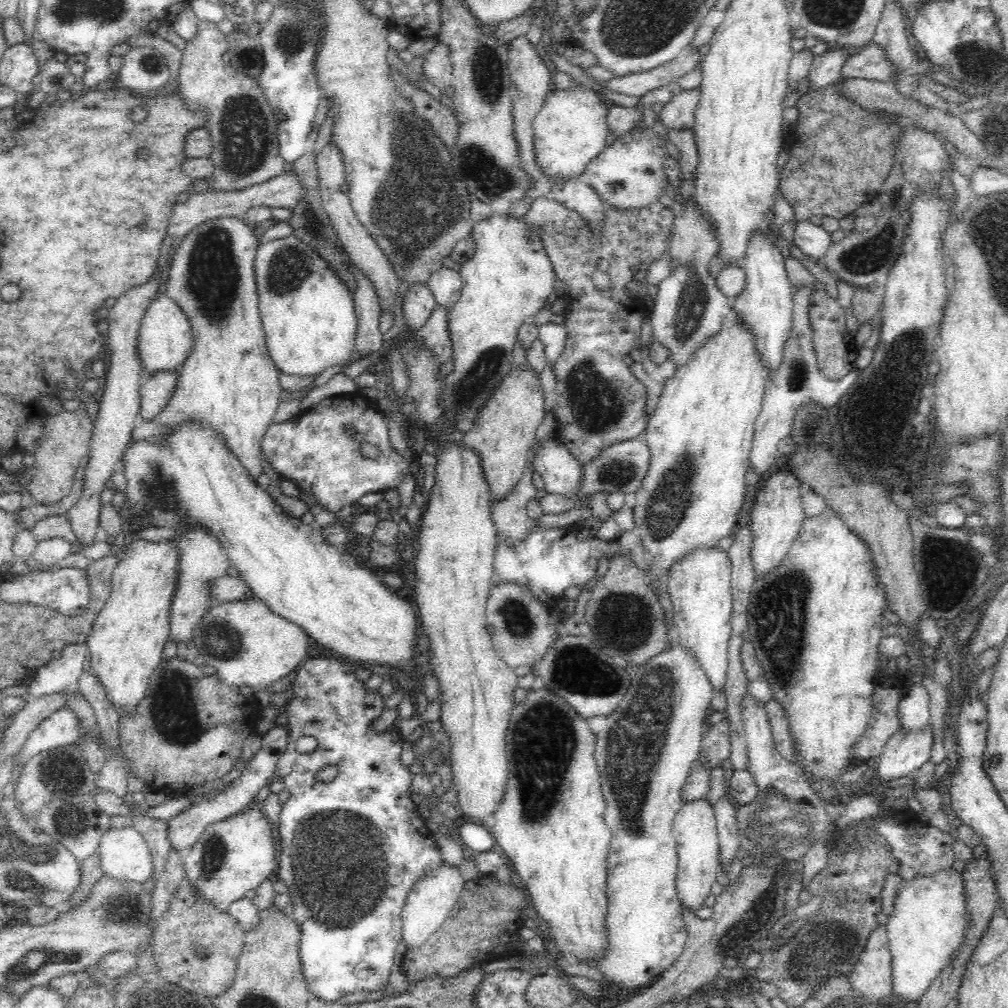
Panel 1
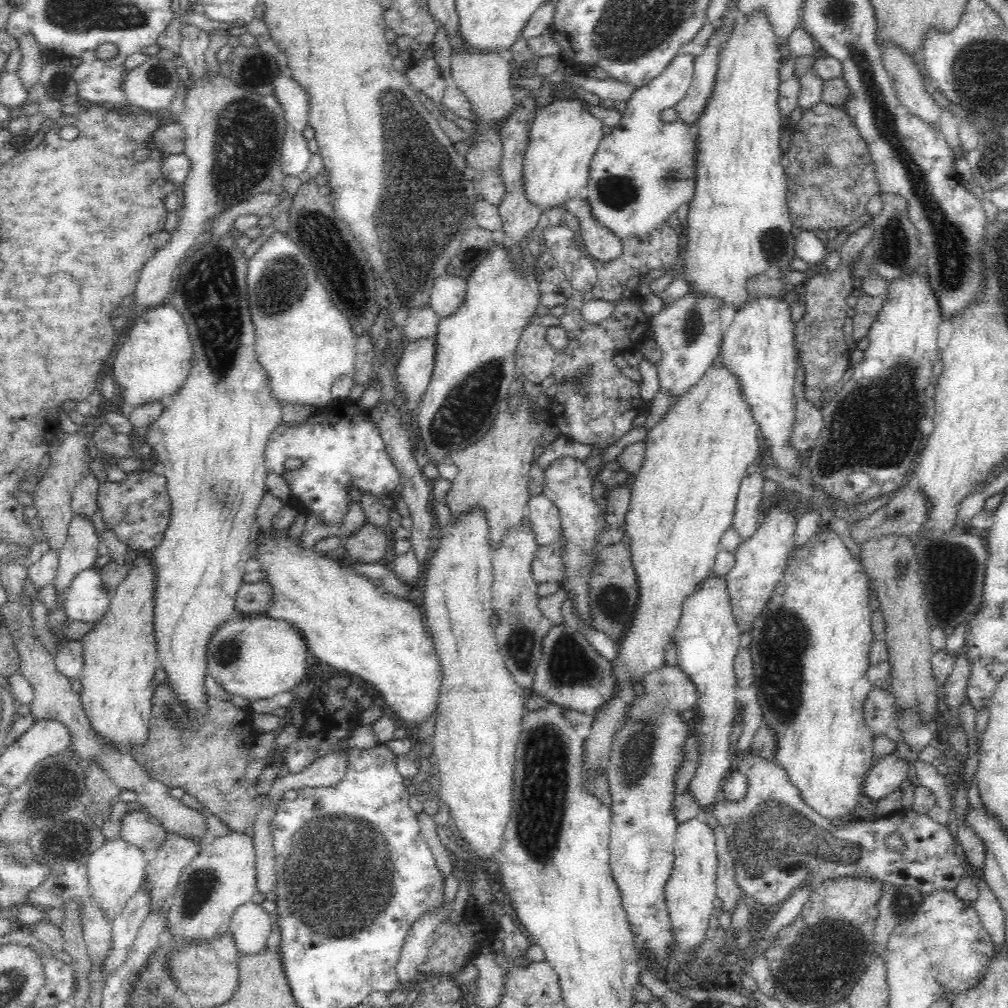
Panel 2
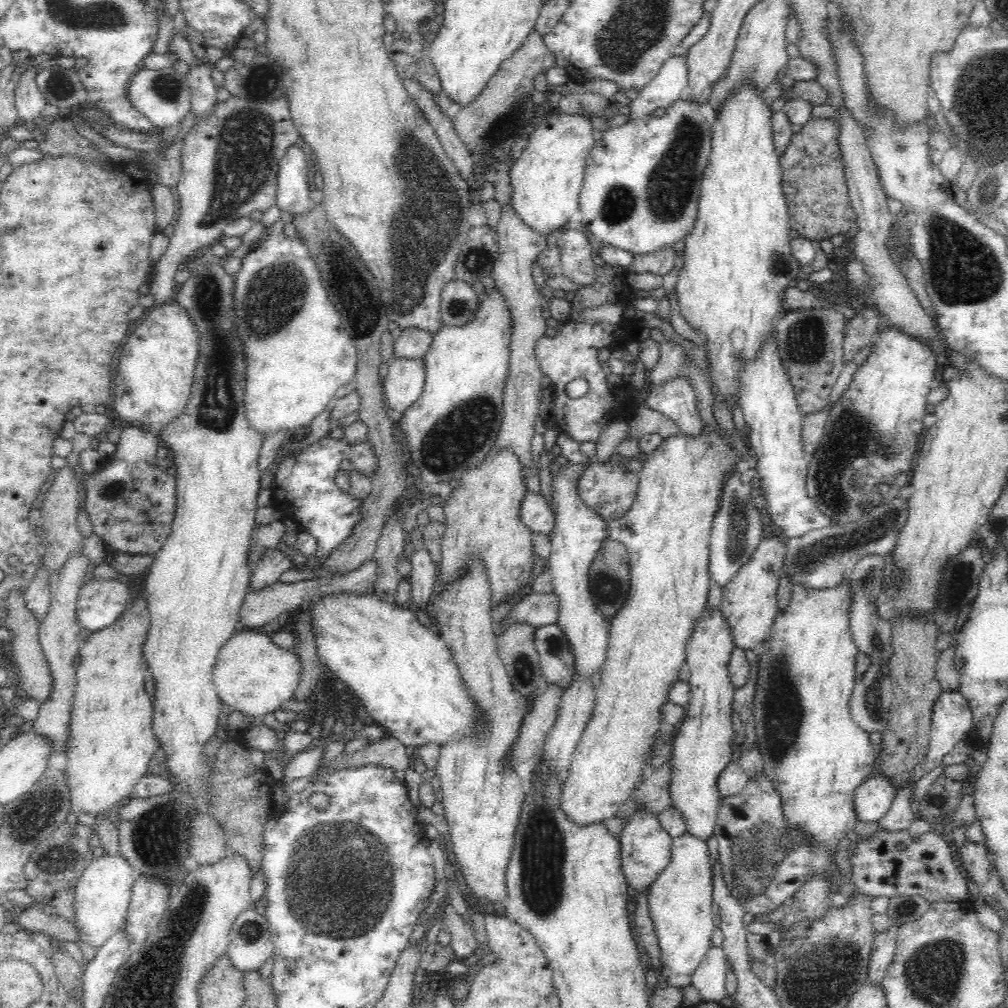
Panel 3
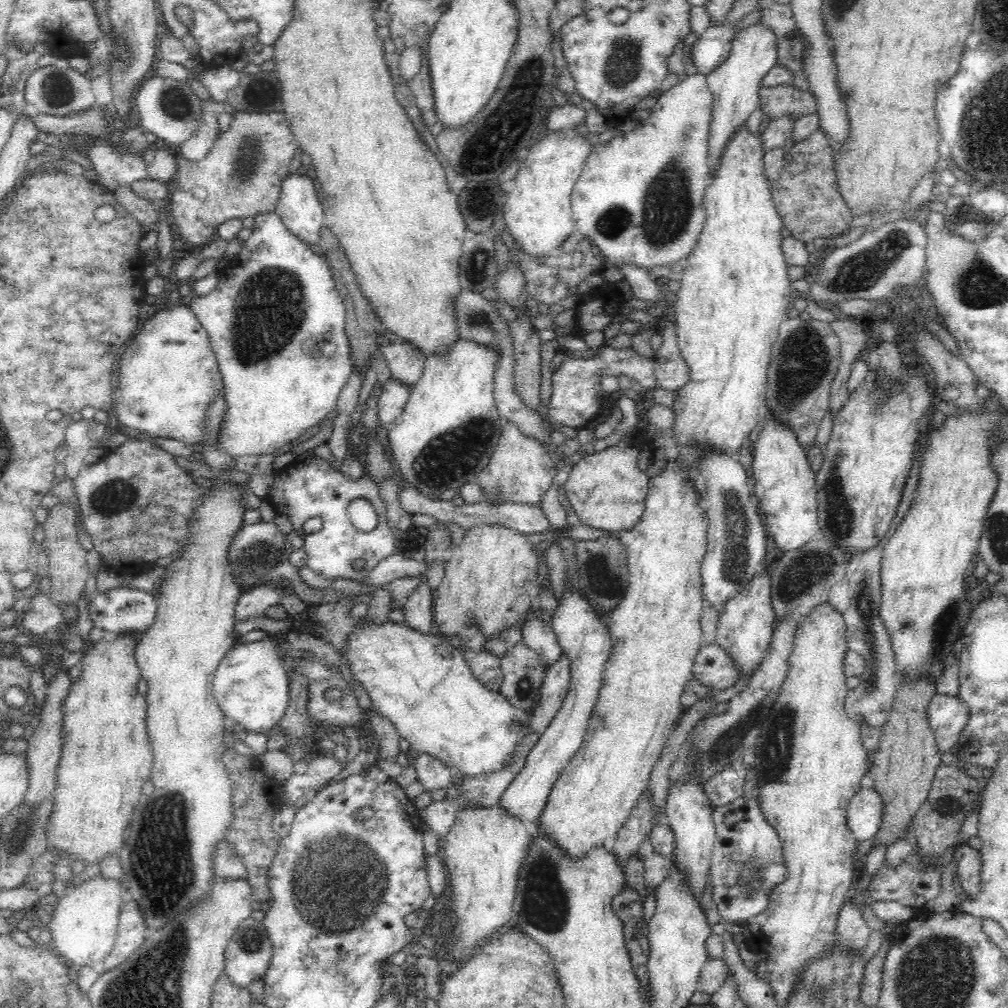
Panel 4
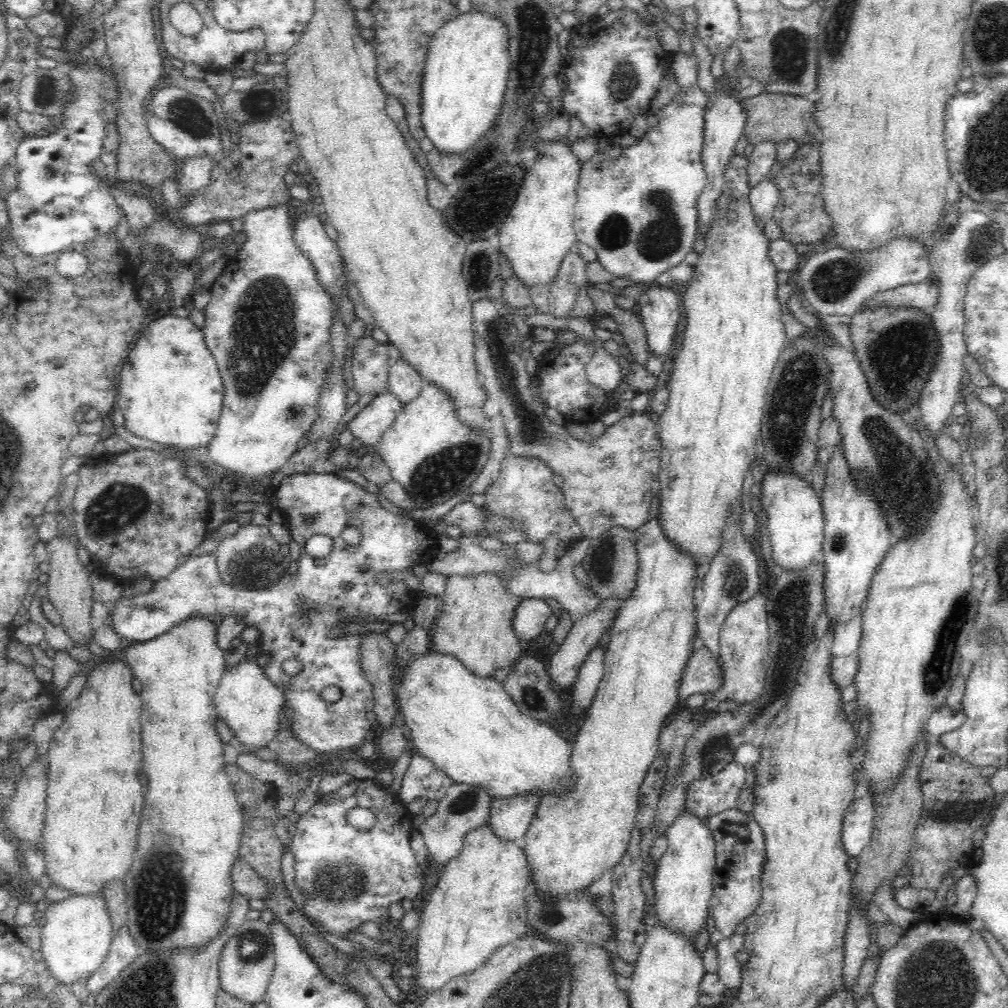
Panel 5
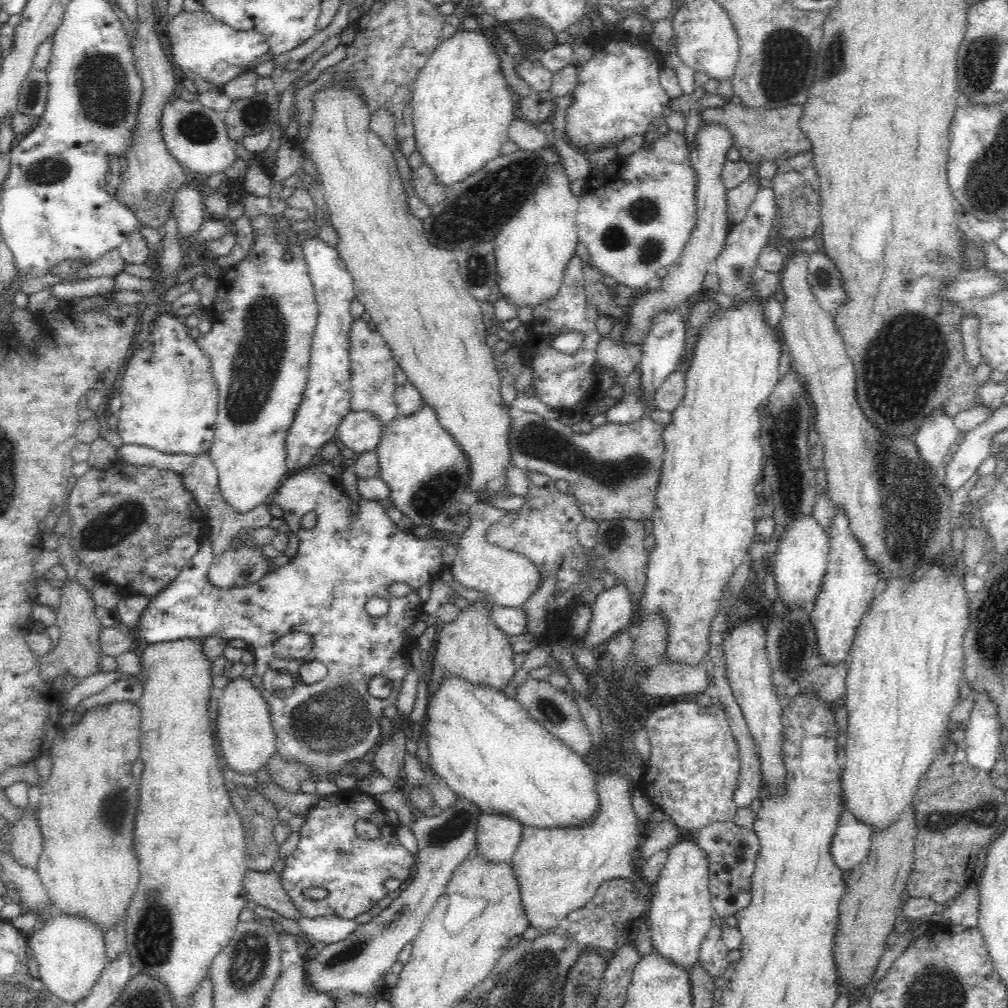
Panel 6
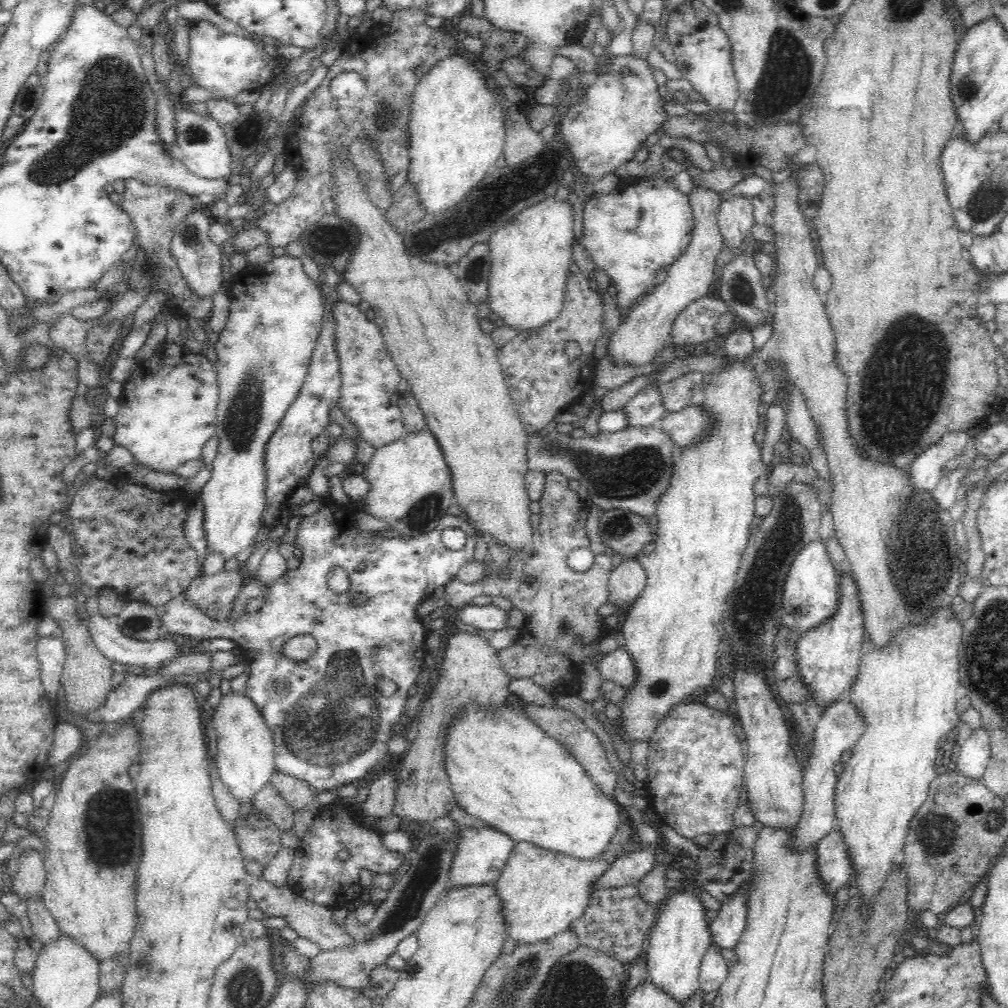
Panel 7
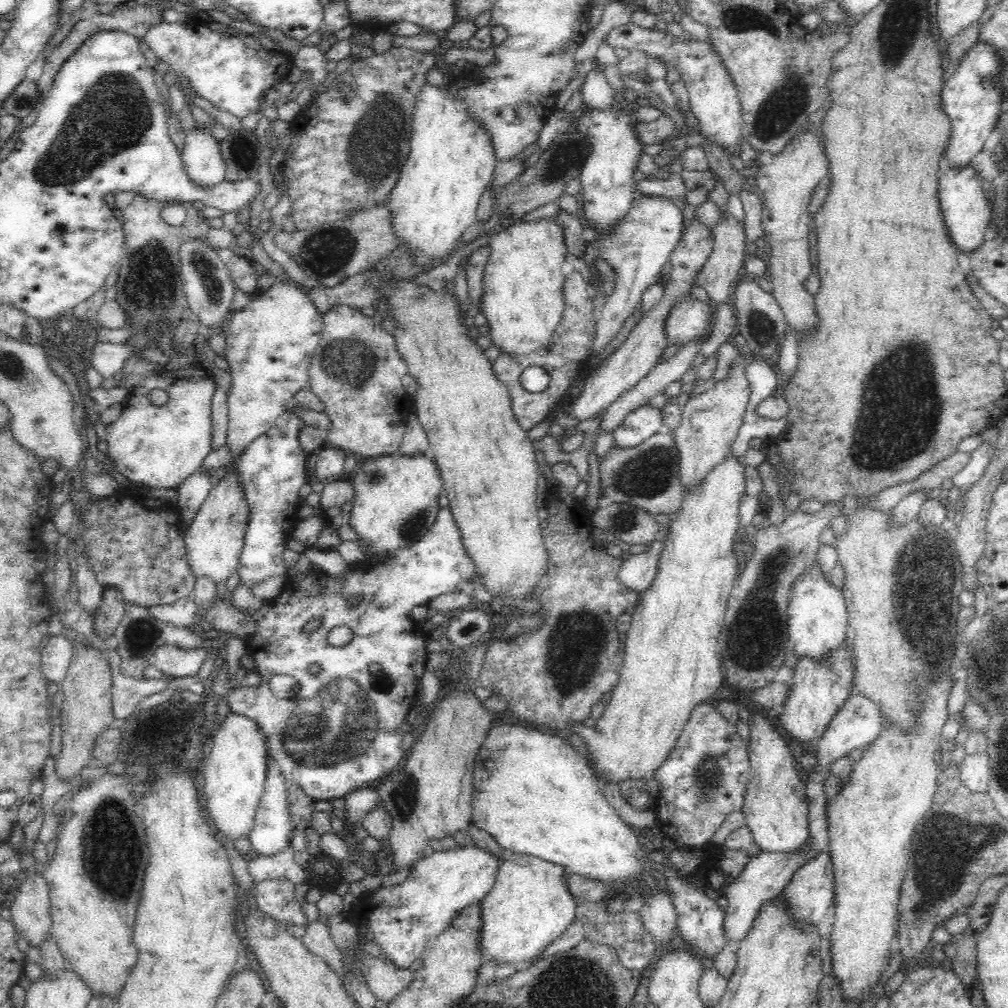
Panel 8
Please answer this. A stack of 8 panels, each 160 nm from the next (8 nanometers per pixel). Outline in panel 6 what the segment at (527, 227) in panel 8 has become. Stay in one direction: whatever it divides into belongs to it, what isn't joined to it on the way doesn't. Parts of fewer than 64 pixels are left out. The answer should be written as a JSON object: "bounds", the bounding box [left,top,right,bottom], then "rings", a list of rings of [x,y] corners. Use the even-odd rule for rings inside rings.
{"bounds":[493,165,579,310],"rings":[[[550,165],[544,173],[537,189],[523,201],[522,206],[506,220],[493,240],[496,259],[496,285],[502,297],[516,307],[530,307],[534,310],[548,299],[553,299],[562,286],[568,261],[576,253],[578,240],[575,216],[579,207],[579,197],[572,195],[570,182],[562,165]]]}

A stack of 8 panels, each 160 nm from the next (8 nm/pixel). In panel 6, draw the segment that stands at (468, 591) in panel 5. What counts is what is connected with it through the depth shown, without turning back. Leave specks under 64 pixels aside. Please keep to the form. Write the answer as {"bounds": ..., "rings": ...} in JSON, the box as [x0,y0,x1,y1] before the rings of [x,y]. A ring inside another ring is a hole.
{"bounds":[427,602,516,701],"rings":[[[476,602],[467,609],[462,609],[452,622],[444,624],[436,640],[436,653],[432,660],[432,672],[427,684],[428,701],[438,690],[442,679],[456,675],[476,687],[492,687],[503,692],[512,680],[516,665],[512,661],[514,650],[508,641],[509,635],[500,631],[492,619],[490,608],[493,602]]]}

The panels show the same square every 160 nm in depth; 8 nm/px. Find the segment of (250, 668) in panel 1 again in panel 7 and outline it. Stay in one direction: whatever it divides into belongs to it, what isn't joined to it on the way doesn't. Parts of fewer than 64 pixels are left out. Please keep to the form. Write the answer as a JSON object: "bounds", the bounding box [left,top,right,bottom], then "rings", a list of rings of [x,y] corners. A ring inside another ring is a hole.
{"bounds":[210,692,276,806],"rings":[[[230,692],[221,698],[214,709],[210,725],[218,738],[215,762],[220,780],[240,806],[244,802],[250,804],[254,794],[270,783],[276,771],[273,735],[262,713],[243,692],[239,694]]]}

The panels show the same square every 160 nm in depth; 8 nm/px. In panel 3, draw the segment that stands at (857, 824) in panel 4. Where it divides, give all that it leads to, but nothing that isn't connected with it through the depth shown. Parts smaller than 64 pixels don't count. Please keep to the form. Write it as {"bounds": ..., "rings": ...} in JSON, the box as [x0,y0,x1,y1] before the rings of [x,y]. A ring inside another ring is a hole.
{"bounds":[854,773,897,823],"rings":[[[874,773],[868,777],[854,792],[856,820],[864,823],[879,822],[889,811],[897,791],[882,775]]]}

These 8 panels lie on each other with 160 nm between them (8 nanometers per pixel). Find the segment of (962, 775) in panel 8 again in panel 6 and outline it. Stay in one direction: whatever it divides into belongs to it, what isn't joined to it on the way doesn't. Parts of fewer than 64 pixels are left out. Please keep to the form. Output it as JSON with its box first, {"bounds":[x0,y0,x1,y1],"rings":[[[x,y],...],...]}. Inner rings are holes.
{"bounds":[962,693,1005,771],"rings":[[[986,693],[972,696],[973,709],[970,720],[965,726],[966,734],[962,746],[965,749],[967,762],[978,770],[992,771],[996,760],[1002,752],[1005,742],[1000,726],[1000,717],[996,715],[996,705],[988,699]]]}

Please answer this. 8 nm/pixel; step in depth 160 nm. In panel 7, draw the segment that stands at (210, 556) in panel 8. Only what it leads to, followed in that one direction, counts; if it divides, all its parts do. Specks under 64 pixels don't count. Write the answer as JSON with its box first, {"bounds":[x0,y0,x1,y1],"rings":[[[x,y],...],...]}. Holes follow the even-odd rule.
{"bounds":[201,255,325,562],"rings":[[[290,255],[276,256],[264,266],[246,265],[237,275],[234,276],[234,285],[228,290],[230,301],[230,315],[224,326],[224,330],[219,333],[218,342],[215,343],[215,350],[218,357],[218,366],[215,368],[217,372],[219,401],[217,404],[217,427],[215,434],[218,435],[220,446],[218,446],[218,456],[213,461],[213,472],[211,478],[201,489],[201,498],[203,501],[204,514],[204,533],[206,534],[206,551],[208,553],[220,553],[224,557],[224,562],[236,558],[240,552],[250,547],[253,543],[259,529],[261,528],[261,515],[265,510],[265,489],[267,479],[265,474],[265,447],[268,438],[274,434],[274,430],[278,428],[282,417],[289,406],[298,398],[302,385],[304,384],[311,356],[316,346],[318,335],[325,317],[325,308],[323,307],[323,297],[318,291],[318,285],[312,281],[302,267],[301,256],[292,257]]]}

